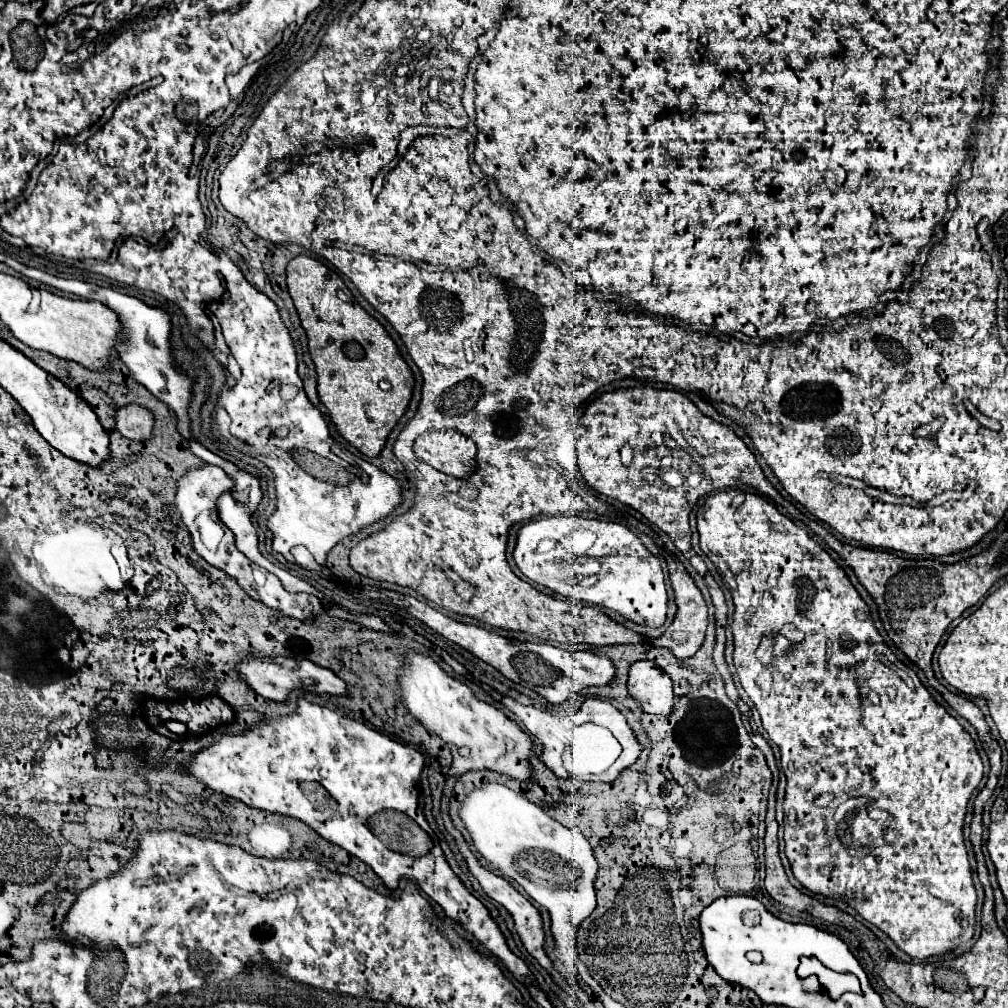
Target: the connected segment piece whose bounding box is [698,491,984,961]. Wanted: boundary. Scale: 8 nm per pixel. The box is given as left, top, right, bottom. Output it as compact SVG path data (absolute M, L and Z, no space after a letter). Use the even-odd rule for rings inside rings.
M722 491L722 493L714 493L714 495L710 495L706 501L704 501L706 505L702 505L700 509L698 509L698 533L700 533L700 547L702 547L702 551L712 559L712 561L721 561L721 573L725 584L730 589L730 593L732 594L732 599L734 605L736 605L736 611L734 611L734 617L732 617L732 633L734 633L734 667L736 667L736 673L738 673L738 677L740 677L740 683L742 683L742 687L744 687L744 691L748 693L748 697L754 701L754 705L756 705L756 709L758 709L758 713L760 713L760 717L762 717L762 725L764 725L764 729L766 729L766 733L768 733L768 737L780 747L780 765L782 765L782 769L784 769L784 775L786 775L786 779L788 779L788 785L786 785L786 799L784 799L784 841L786 841L786 857L788 857L788 861L790 861L790 865L792 865L792 873L794 873L794 877L806 887L806 889L810 889L810 891L814 891L814 893L822 893L824 897L832 897L832 899L840 899L840 901L846 901L850 907L854 907L868 923L872 923L872 925L876 925L880 931L884 931L904 953L908 953L910 957L914 957L914 959L928 959L928 957L934 957L934 955L944 955L944 953L948 953L948 951L954 951L956 947L960 947L962 943L968 943L972 937L974 937L974 927L976 927L976 901L978 901L978 897L976 897L976 889L974 889L974 883L972 883L972 869L970 869L970 863L968 863L968 851L966 851L966 845L964 845L964 817L966 817L966 811L968 811L968 801L970 801L970 797L972 797L972 793L974 793L974 789L978 787L978 783L982 781L982 773L984 773L984 765L982 765L982 757L980 757L980 753L978 753L978 749L976 749L976 743L974 743L974 739L962 729L962 725L958 723L958 719L956 717L952 717L940 703L936 703L936 699L930 695L930 691L922 685L922 681L918 679L918 675L916 675L916 671L914 669L910 669L906 663L902 663L894 653L892 653L892 649L886 645L886 641L882 639L882 635L878 633L878 629L876 629L876 625L874 625L874 621L872 621L872 617L868 617L868 607L864 605L864 601L862 601L862 597L860 597L860 593L854 589L854 585L850 583L850 579L848 579L848 575L844 573L844 569L842 567L838 567L838 563L816 543L816 541L812 541L812 537L804 531L804 529L800 529L798 525L794 525L786 515L782 515L770 501L766 501L764 497L760 497L760 495L754 495L754 493L744 493L744 501L742 503L734 503L734 491ZM850 791L853 791L853 796L865 796L869 798L877 798L875 802L875 806L884 810L888 811L892 817L890 817L890 823L887 827L887 831L884 835L884 843L883 846L872 848L870 851L862 851L862 849L858 849L858 851L852 851L850 847L844 847L844 843L840 845L840 839L838 839L838 833L834 833L832 831L832 817L828 817L828 815L832 815L830 811L832 809L836 809L840 805L840 803L844 803L848 800L848 797L852 797L849 795ZM830 833L834 833L834 837L836 837L836 841L832 843L830 841Z

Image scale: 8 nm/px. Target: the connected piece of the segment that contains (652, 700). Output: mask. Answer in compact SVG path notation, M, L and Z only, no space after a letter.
M636 661L628 671L628 693L646 713L668 715L672 709L672 681L652 661Z

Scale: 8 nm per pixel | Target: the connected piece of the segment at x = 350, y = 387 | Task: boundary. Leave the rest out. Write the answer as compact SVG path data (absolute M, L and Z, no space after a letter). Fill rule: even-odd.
M298 255L288 263L288 293L296 305L300 323L308 337L308 347L312 361L316 365L318 375L318 397L322 405L328 409L332 423L336 425L338 433L354 445L360 453L366 457L376 457L384 443L388 433L394 429L398 419L404 415L410 399L412 399L412 387L414 377L402 355L398 353L398 347L386 333L386 329L362 309L360 303L354 301L350 289L344 285L340 275L320 263L318 259L312 259L308 255ZM380 381L388 381L392 385L390 391L382 391L378 387Z

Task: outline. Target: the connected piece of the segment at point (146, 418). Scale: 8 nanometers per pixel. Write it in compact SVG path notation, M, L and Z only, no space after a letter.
M126 405L116 413L116 427L128 439L148 439L152 423L152 413L140 405Z

